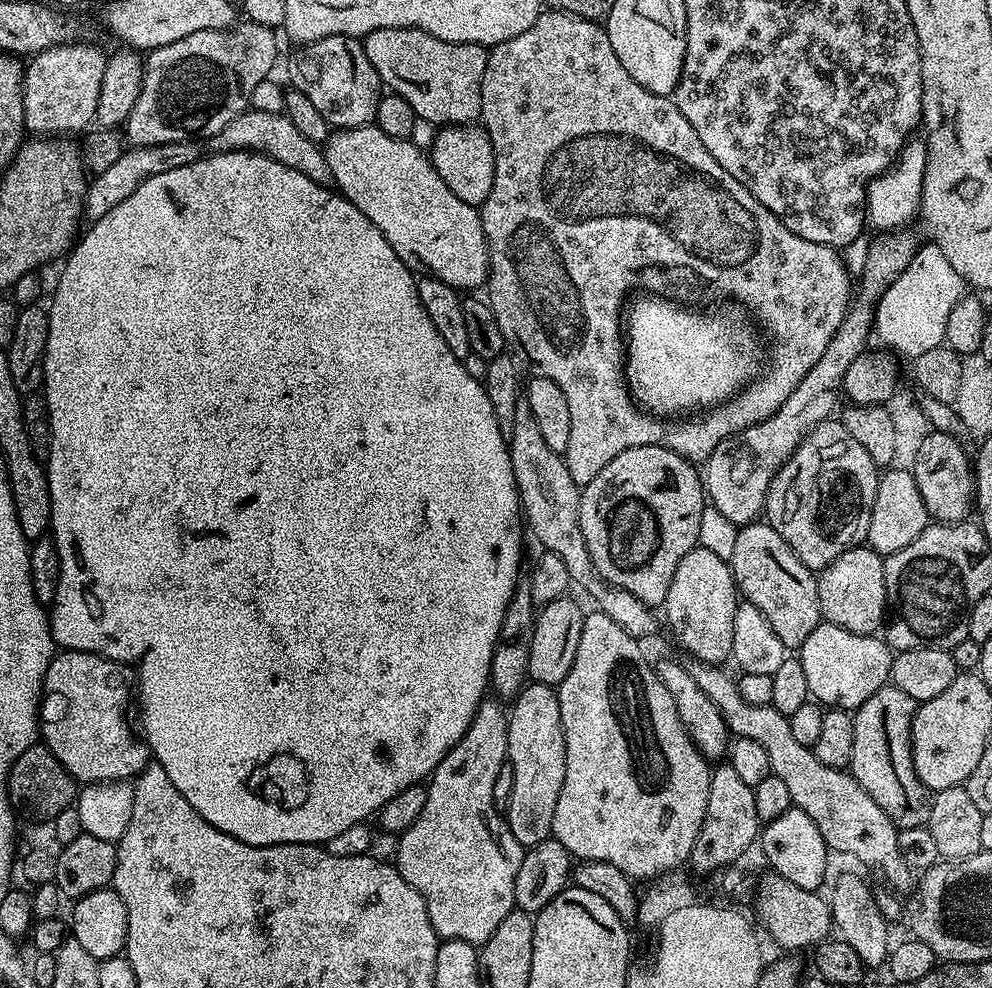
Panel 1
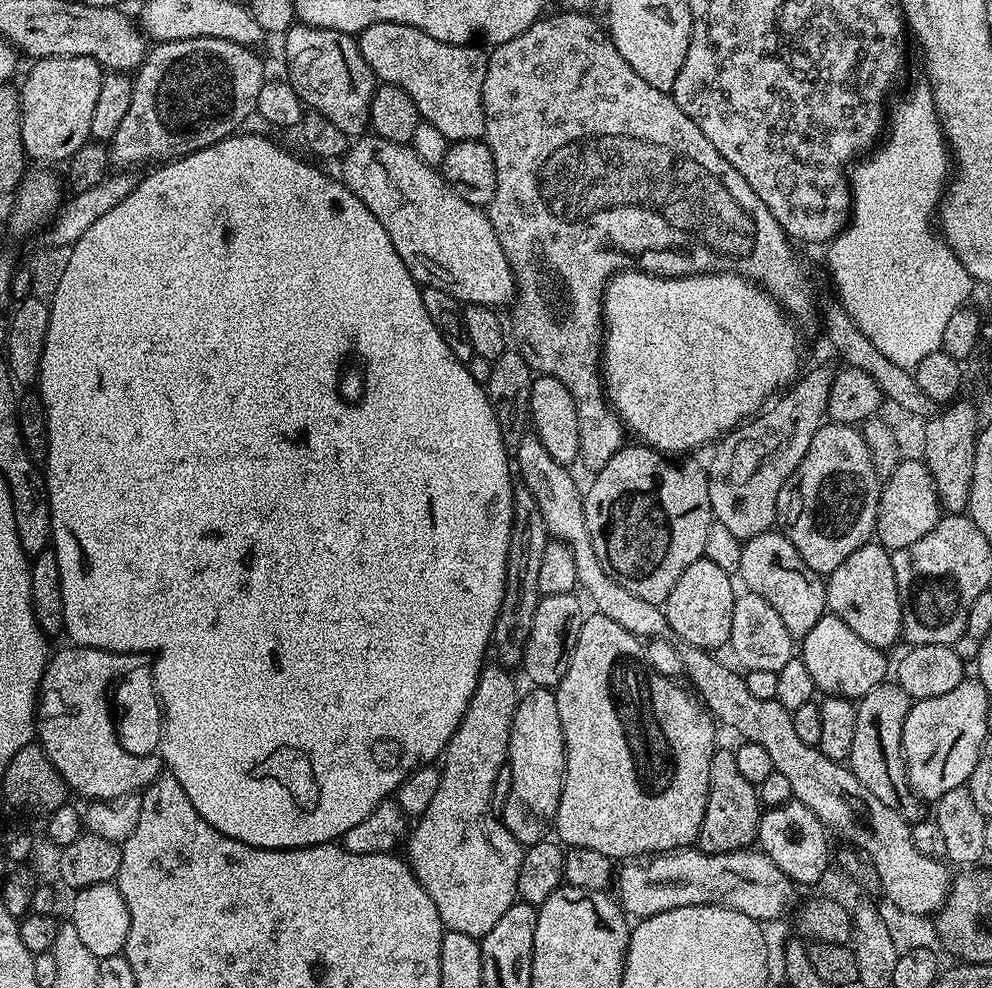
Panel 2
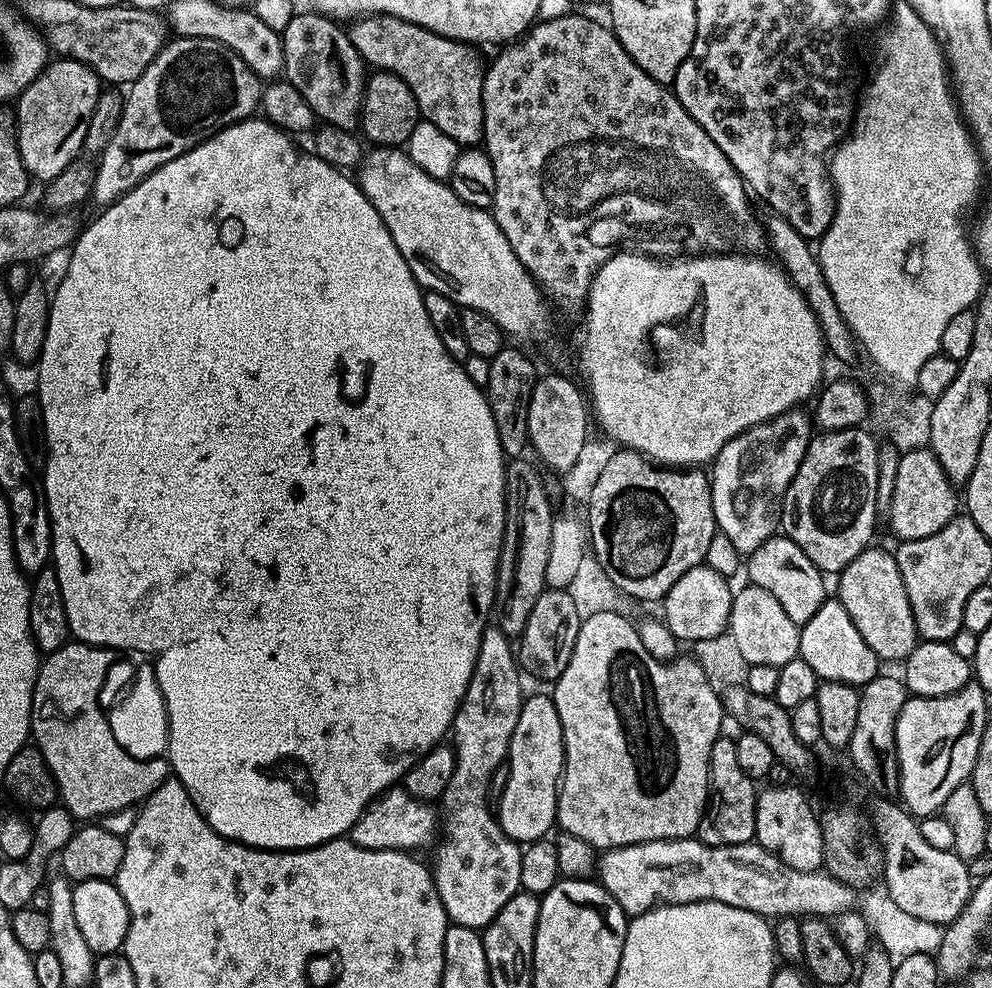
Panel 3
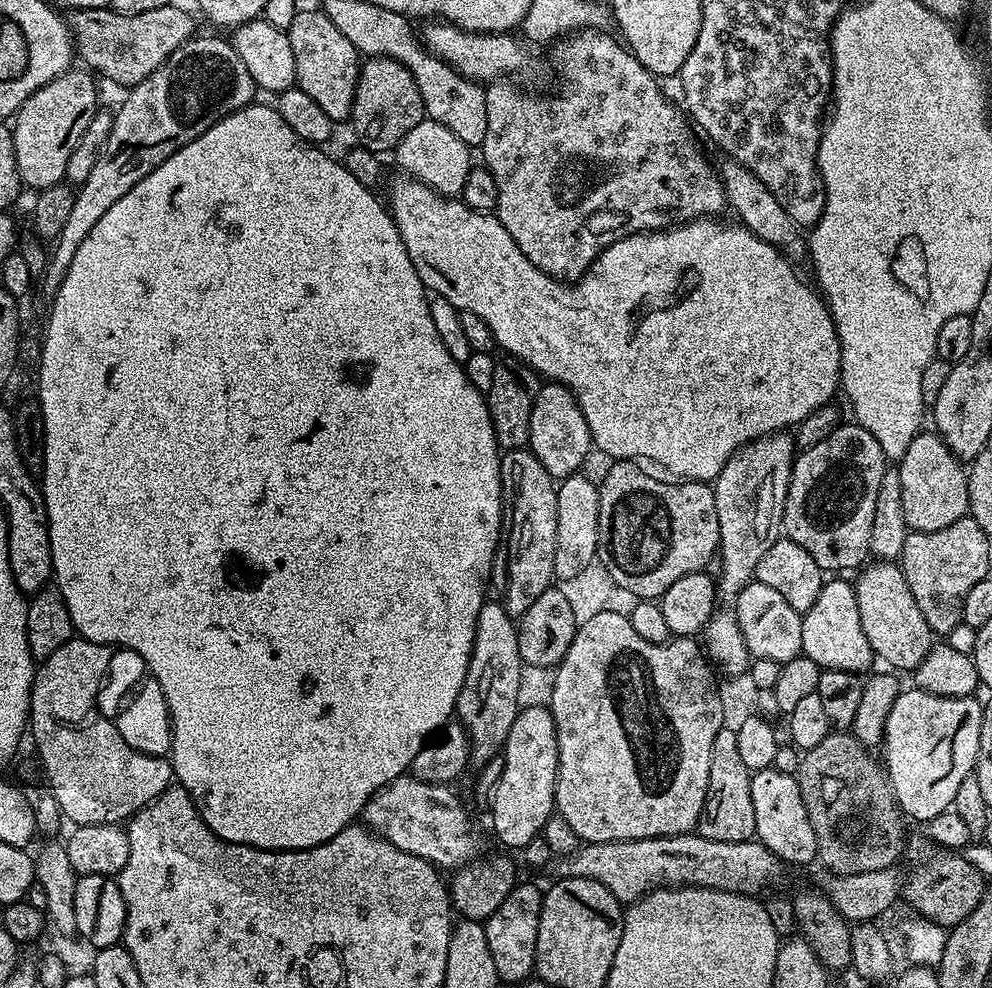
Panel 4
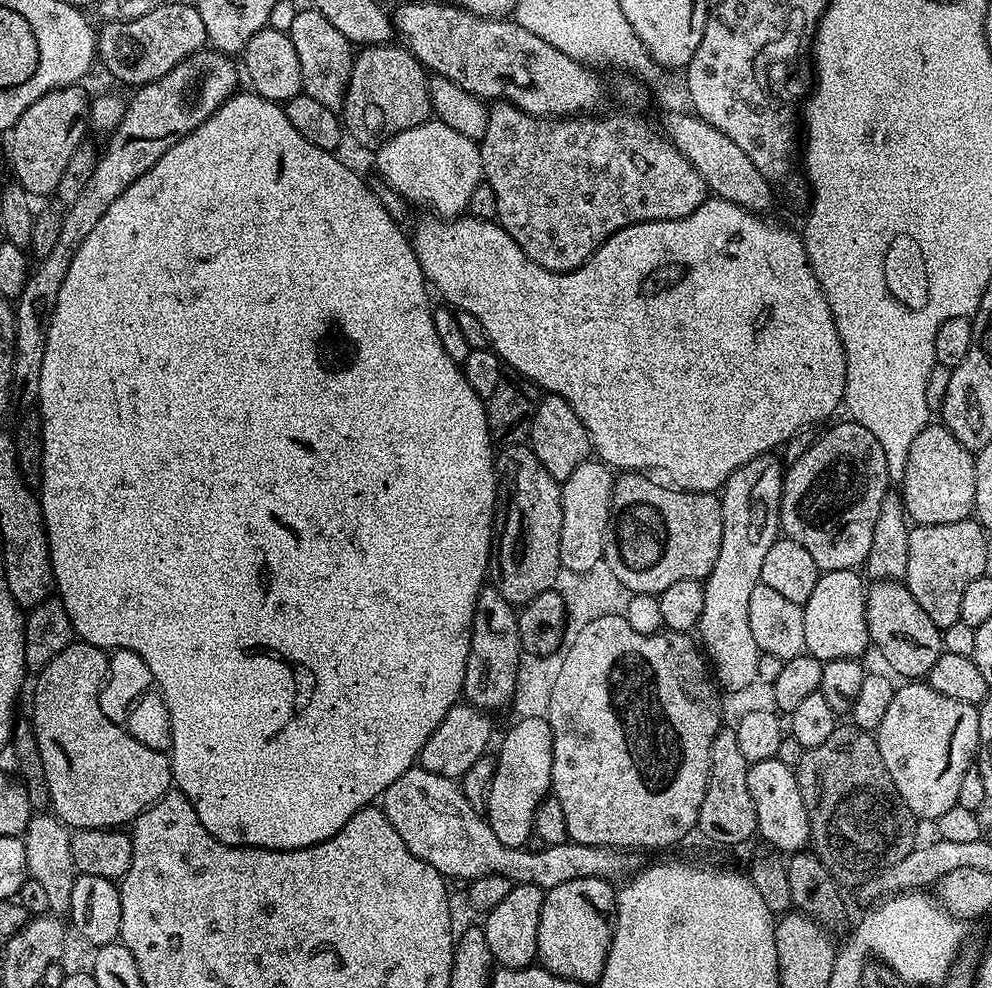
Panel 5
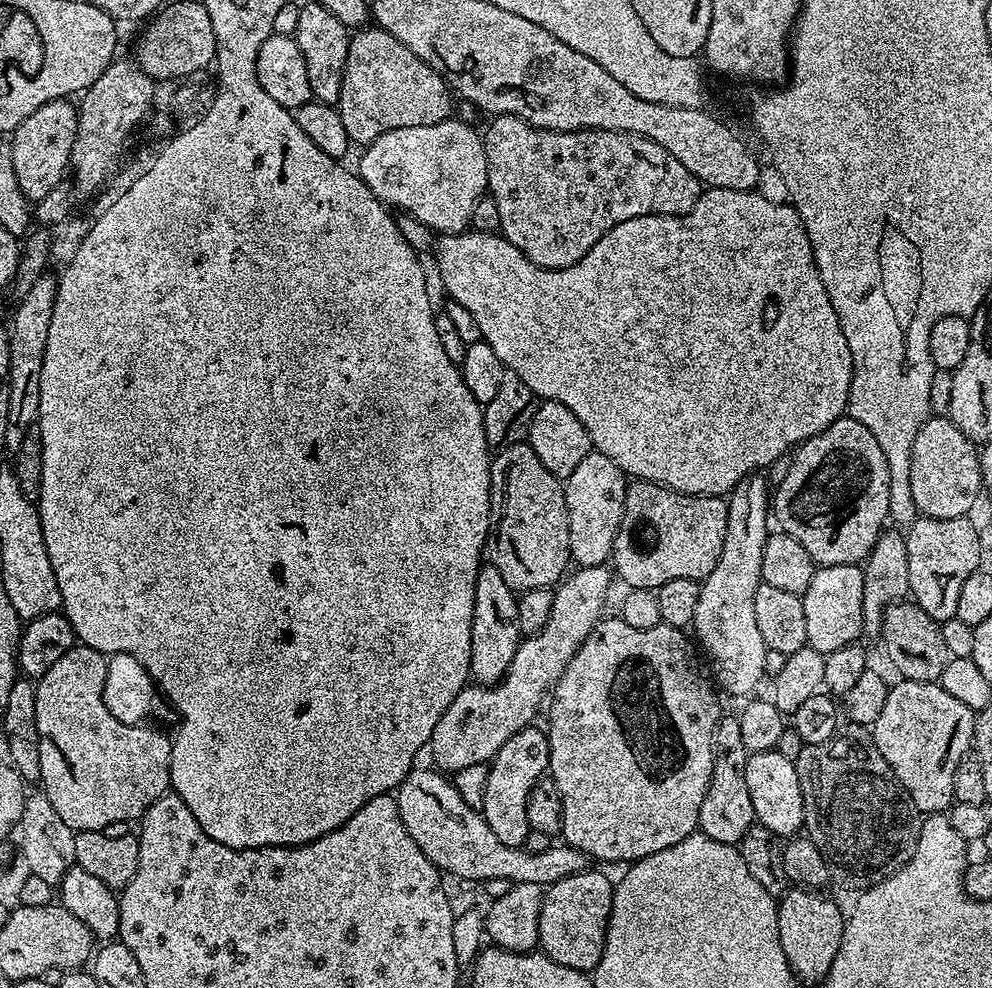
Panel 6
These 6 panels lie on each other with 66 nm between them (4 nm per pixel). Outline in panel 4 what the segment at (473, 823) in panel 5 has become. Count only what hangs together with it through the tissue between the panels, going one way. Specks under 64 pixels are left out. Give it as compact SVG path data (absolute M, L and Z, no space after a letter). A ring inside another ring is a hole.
M405 774L394 778L386 786L382 786L368 800L368 805L362 813L362 820L377 836L382 836L398 850L406 850L406 854L414 854L426 862L436 865L437 869L459 869L465 864L473 863L481 855L480 836L464 809L464 804L452 793L447 784L431 784L422 782L416 776ZM699 834L682 836L659 836L658 838L642 838L641 840L615 840L614 842L585 843L571 852L569 856L559 857L561 877L586 878L606 886L610 894L619 900L621 905L628 906L649 893L654 888L717 888L723 892L743 892L745 894L760 894L771 880L780 876L782 862L772 854L765 844L755 839L742 842L714 842L702 838Z

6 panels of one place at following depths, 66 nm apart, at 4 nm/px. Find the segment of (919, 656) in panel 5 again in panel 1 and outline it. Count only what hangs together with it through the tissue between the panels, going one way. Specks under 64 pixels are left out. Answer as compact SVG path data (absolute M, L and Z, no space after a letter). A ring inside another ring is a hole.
M867 546L847 548L830 566L819 569L816 577L820 615L842 630L850 630L859 636L871 636L881 631L888 612L884 557Z

